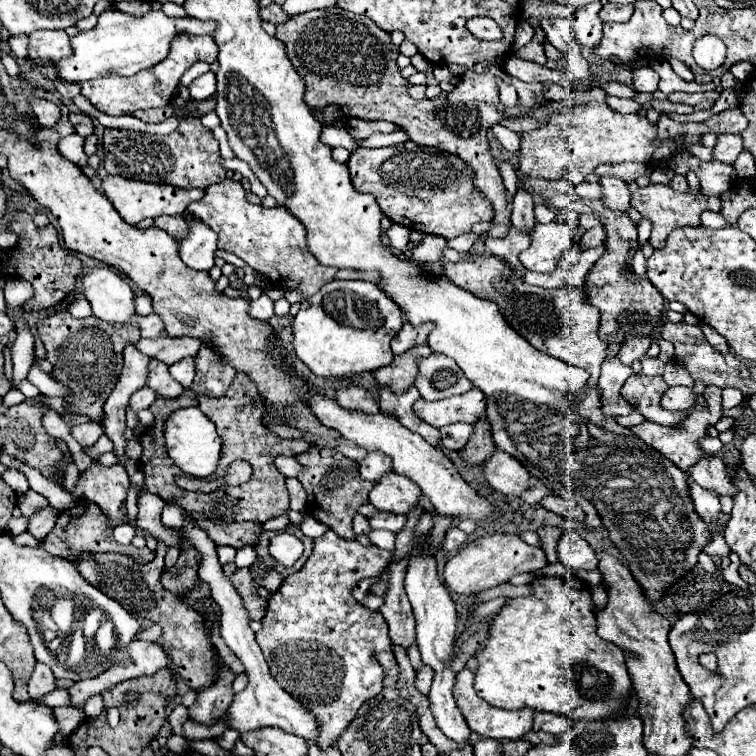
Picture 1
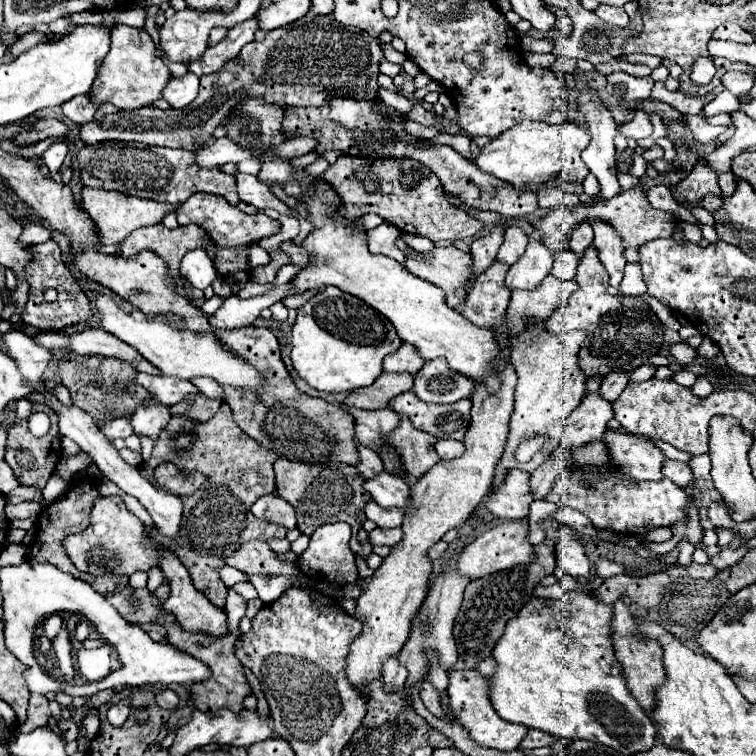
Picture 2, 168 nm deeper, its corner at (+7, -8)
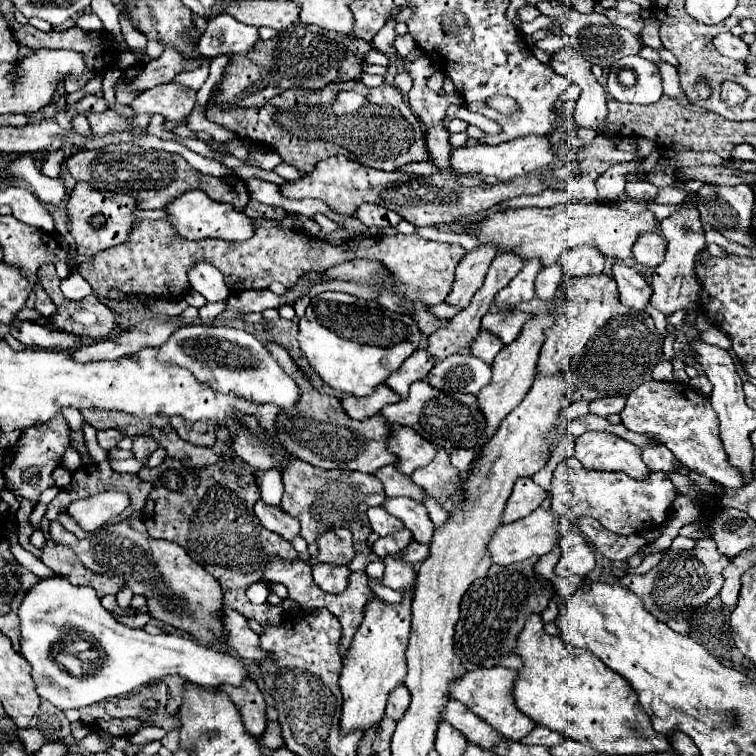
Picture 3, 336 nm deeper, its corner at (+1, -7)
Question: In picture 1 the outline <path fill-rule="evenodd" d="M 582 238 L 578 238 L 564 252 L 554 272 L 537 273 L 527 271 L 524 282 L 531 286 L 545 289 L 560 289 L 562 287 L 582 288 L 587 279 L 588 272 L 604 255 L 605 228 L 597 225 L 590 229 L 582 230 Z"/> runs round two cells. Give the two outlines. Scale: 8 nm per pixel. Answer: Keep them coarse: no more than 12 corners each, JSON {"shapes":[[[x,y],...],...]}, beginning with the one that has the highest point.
{"shapes":[[[597,225],[582,230],[578,236],[583,249],[597,248],[605,243],[605,228]],[[576,239],[554,272],[527,271],[524,282],[545,289],[582,288],[605,245],[583,249]]]}

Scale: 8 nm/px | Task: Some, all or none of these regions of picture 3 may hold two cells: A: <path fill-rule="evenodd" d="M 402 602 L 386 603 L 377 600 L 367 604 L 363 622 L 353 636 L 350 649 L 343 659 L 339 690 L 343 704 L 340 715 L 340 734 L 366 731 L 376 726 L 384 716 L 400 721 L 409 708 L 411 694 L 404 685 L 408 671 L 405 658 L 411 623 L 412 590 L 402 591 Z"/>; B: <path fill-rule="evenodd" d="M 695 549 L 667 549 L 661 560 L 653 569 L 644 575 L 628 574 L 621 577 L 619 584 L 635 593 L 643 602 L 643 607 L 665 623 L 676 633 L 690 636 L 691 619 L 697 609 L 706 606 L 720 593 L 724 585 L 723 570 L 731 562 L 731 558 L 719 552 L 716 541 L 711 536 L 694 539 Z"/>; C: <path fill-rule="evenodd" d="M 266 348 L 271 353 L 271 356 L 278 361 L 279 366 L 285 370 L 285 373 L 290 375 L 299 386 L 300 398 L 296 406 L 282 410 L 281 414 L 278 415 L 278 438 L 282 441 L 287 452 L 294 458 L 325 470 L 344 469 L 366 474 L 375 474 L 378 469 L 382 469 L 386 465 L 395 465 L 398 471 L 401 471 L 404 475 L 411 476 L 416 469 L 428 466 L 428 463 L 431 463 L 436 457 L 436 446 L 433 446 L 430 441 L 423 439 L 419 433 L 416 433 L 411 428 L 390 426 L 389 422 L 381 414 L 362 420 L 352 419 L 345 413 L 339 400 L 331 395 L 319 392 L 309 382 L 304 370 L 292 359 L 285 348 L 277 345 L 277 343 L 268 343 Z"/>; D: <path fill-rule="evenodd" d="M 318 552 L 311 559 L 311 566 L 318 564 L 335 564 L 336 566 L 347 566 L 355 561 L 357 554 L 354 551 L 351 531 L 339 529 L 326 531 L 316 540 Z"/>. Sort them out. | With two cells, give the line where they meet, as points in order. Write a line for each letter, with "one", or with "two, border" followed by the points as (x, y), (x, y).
A: two, border (403, 684), (397, 686), (389, 694), (386, 699), (384, 715)
B: one
C: two, border (392, 426), (389, 431), (387, 448), (397, 457), (396, 464)
D: one

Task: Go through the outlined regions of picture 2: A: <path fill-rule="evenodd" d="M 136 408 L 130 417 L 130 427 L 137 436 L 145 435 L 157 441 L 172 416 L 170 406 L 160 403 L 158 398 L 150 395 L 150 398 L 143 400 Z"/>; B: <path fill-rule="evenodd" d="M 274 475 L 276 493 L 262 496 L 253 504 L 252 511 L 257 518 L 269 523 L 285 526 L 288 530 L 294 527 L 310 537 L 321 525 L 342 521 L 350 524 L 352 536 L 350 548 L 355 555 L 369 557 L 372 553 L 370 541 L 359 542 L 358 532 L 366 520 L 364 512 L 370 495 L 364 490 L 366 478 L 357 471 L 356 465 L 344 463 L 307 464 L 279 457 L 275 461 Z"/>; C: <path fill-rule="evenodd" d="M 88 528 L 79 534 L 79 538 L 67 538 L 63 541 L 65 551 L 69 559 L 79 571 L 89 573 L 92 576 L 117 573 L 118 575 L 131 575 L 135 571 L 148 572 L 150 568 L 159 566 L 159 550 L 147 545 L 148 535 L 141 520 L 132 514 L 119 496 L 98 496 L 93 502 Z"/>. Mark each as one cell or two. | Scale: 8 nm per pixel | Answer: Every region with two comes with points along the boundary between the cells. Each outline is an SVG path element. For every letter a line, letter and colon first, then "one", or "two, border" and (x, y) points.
A: one
B: two, border (277, 495), (280, 495), (293, 508), (296, 526)
C: one

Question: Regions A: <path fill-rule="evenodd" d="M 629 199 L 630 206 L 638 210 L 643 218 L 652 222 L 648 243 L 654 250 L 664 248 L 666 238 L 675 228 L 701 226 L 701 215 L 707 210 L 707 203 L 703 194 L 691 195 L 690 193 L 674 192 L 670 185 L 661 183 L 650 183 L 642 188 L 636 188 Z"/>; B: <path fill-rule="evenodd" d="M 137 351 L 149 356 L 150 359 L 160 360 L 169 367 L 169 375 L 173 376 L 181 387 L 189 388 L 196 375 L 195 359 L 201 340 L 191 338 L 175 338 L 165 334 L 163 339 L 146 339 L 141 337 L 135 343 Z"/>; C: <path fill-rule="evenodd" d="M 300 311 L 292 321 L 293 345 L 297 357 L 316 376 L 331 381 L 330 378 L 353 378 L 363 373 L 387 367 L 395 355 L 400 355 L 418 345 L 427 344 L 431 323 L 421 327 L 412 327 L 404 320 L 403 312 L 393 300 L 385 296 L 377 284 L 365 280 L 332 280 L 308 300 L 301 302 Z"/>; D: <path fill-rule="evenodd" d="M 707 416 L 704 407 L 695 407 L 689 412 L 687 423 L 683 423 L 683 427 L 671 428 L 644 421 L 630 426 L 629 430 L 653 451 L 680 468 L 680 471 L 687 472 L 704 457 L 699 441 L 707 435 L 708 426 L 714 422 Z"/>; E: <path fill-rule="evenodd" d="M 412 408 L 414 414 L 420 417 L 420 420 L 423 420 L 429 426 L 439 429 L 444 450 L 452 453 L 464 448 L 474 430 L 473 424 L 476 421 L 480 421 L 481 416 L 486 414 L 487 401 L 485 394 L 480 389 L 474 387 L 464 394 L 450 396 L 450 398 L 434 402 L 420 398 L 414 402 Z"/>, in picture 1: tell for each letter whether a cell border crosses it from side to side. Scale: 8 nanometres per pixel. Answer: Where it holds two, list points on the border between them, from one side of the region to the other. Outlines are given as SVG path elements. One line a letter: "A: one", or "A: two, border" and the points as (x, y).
A: one
B: two, border (195, 358), (186, 356), (168, 366)
C: two, border (404, 320), (399, 330), (390, 340), (390, 349), (395, 354)
D: one
E: two, border (472, 425), (464, 421), (457, 421), (444, 425), (439, 429)

